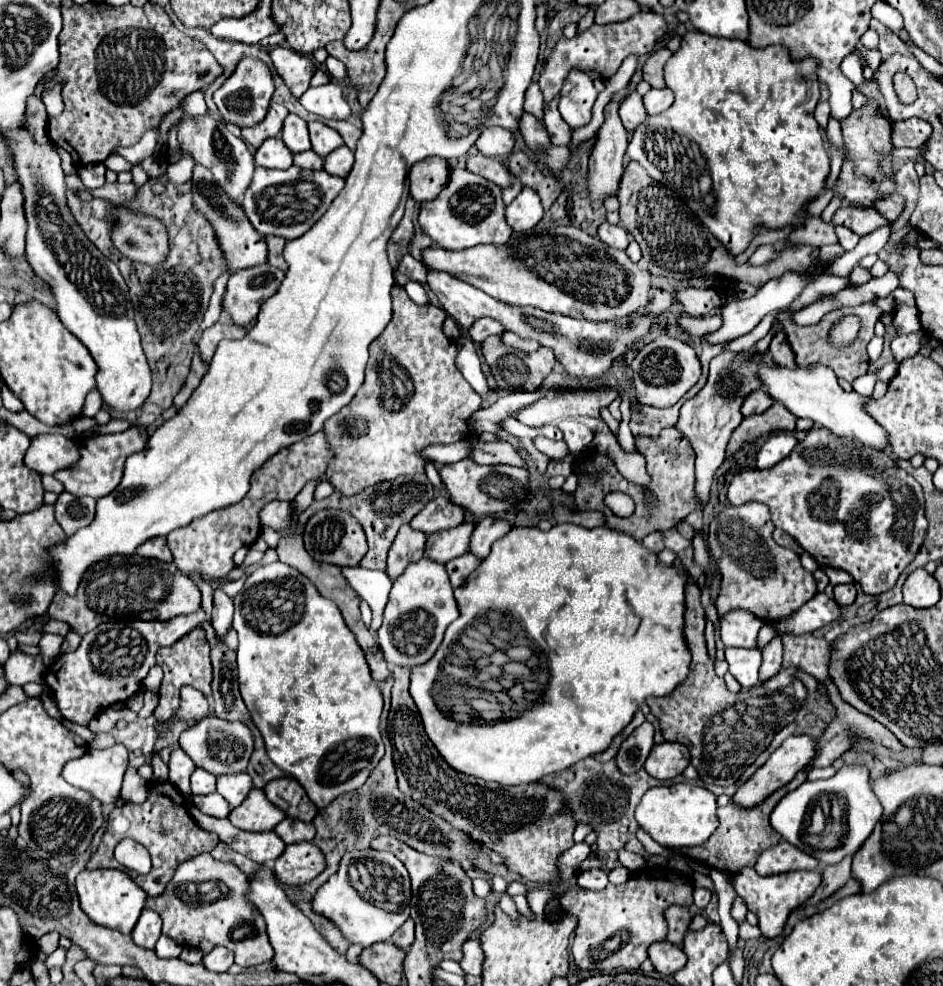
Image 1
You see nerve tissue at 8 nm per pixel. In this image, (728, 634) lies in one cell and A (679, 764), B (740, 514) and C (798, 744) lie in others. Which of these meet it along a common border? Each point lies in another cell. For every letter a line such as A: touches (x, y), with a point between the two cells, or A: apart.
A: apart
B: touches (745, 610)
C: apart

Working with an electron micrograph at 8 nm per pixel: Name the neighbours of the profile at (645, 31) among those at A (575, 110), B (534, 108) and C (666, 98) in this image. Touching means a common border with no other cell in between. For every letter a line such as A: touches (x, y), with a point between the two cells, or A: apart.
A: touches (566, 75)
B: touches (541, 93)
C: apart

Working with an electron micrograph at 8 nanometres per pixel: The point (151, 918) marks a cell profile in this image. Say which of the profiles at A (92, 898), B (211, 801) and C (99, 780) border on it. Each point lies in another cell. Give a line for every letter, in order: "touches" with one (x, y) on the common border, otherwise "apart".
A: touches (136, 921)
B: apart
C: apart

